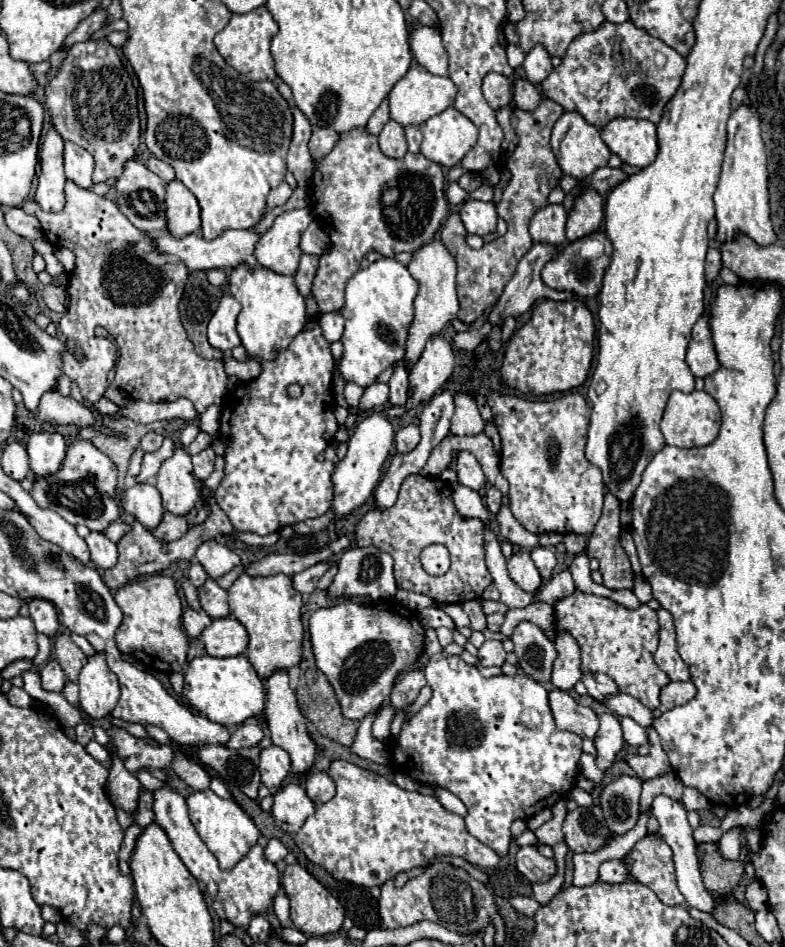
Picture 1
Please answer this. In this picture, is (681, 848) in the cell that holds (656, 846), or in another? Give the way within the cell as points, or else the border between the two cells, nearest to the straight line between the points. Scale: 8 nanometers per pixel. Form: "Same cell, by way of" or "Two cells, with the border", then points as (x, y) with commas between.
Two cells, with the border (657, 833), (660, 834), (660, 837), (672, 849), (672, 861), (674, 862), (677, 884), (687, 901), (688, 907)

